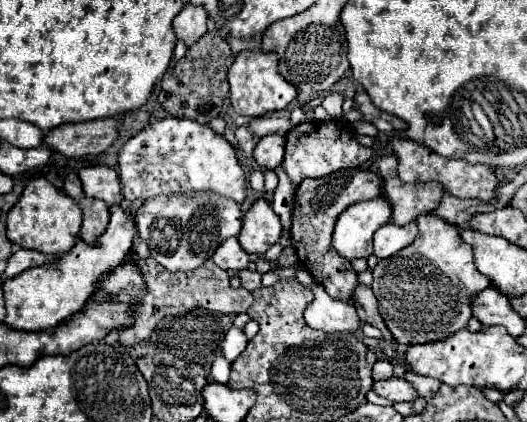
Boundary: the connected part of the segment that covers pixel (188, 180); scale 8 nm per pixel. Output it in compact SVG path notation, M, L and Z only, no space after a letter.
M168 116L130 138L118 154L118 176L122 194L128 202L160 194L180 196L194 192L218 192L236 204L242 204L246 198L244 172L232 144L210 126L202 126L188 118Z

